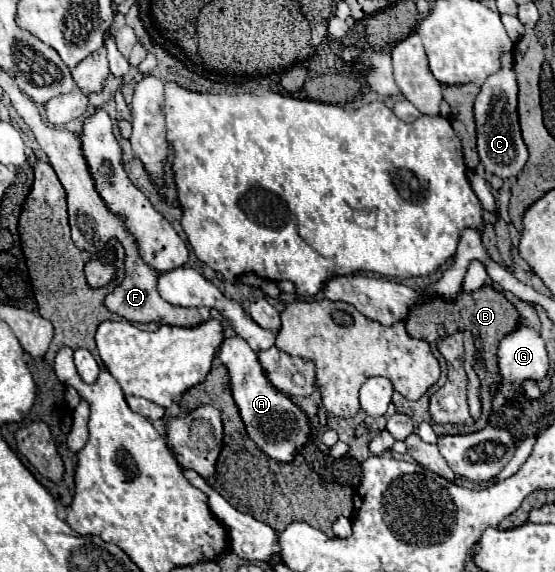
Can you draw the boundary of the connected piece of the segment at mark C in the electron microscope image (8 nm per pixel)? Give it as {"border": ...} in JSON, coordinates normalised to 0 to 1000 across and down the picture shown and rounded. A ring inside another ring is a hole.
{"border":[[[923,89],[901,93],[901,121],[872,142],[854,180],[854,198],[858,198],[858,233],[861,233],[861,271],[876,299],[905,313],[933,306],[951,281],[951,260],[941,243],[937,208],[933,208],[933,142],[930,142]]]}

